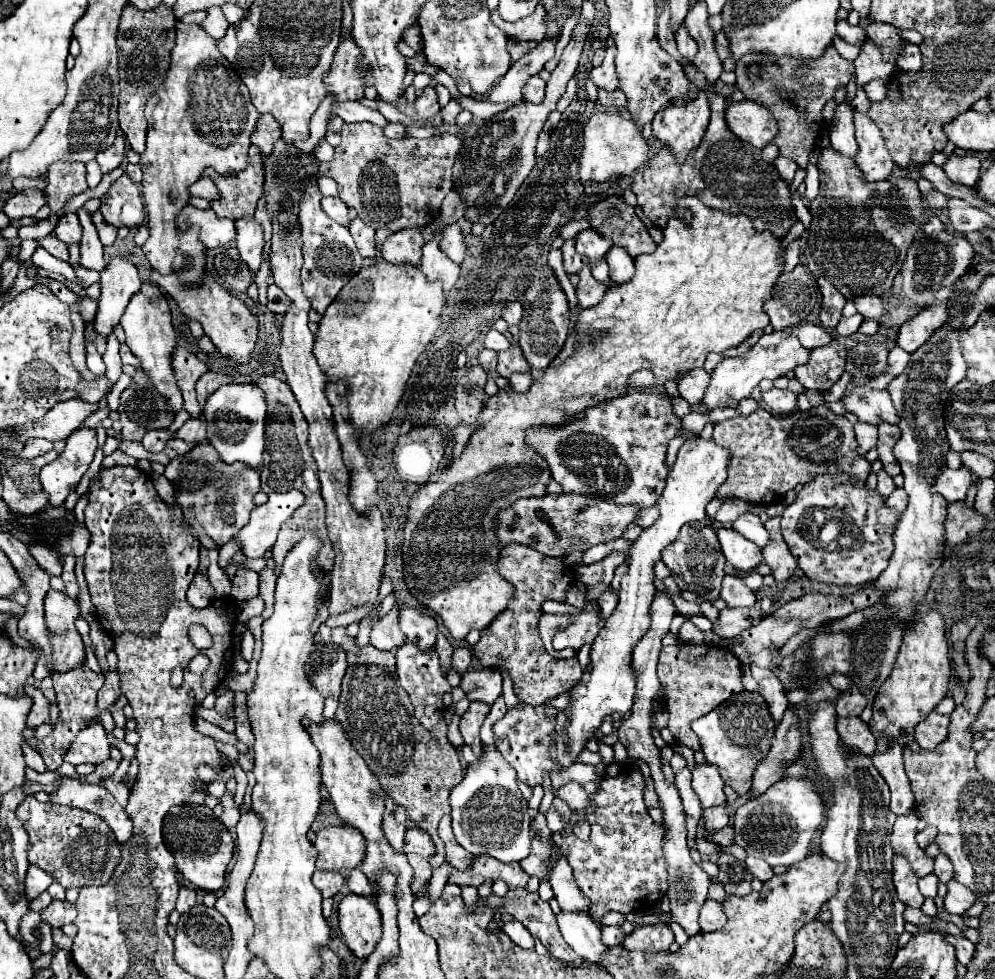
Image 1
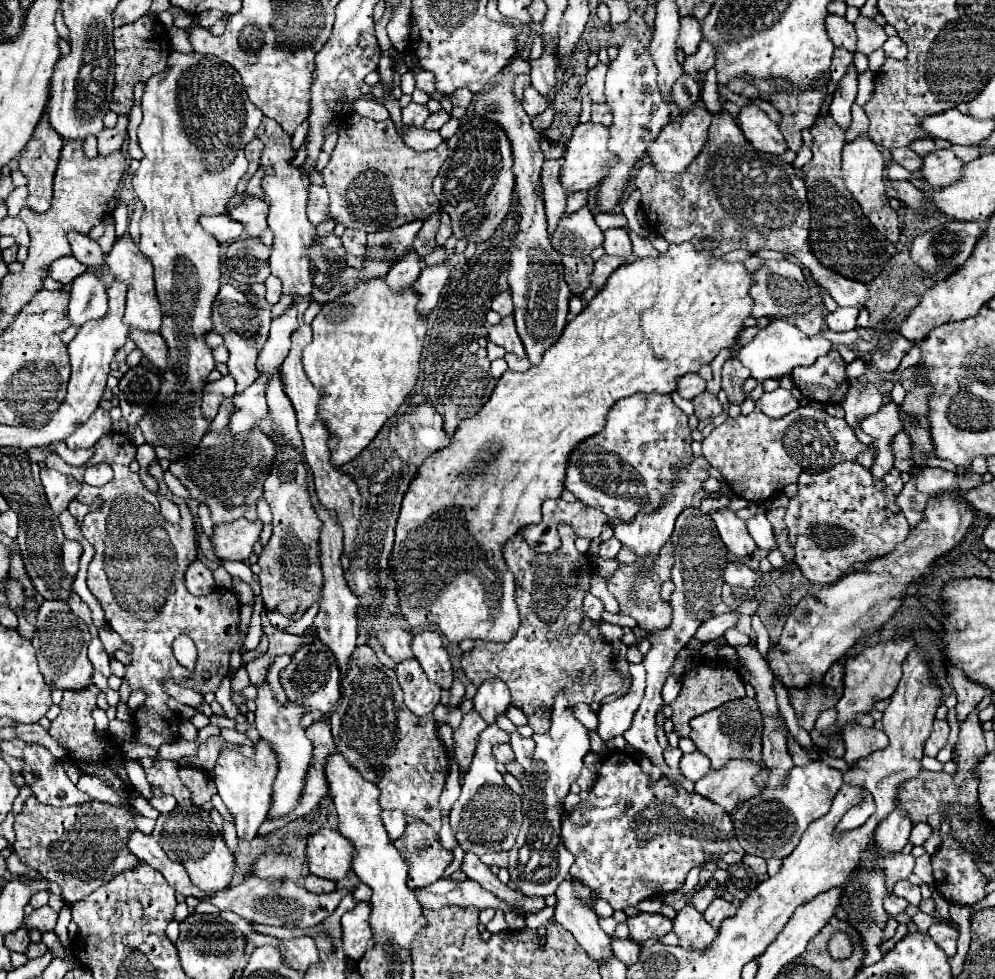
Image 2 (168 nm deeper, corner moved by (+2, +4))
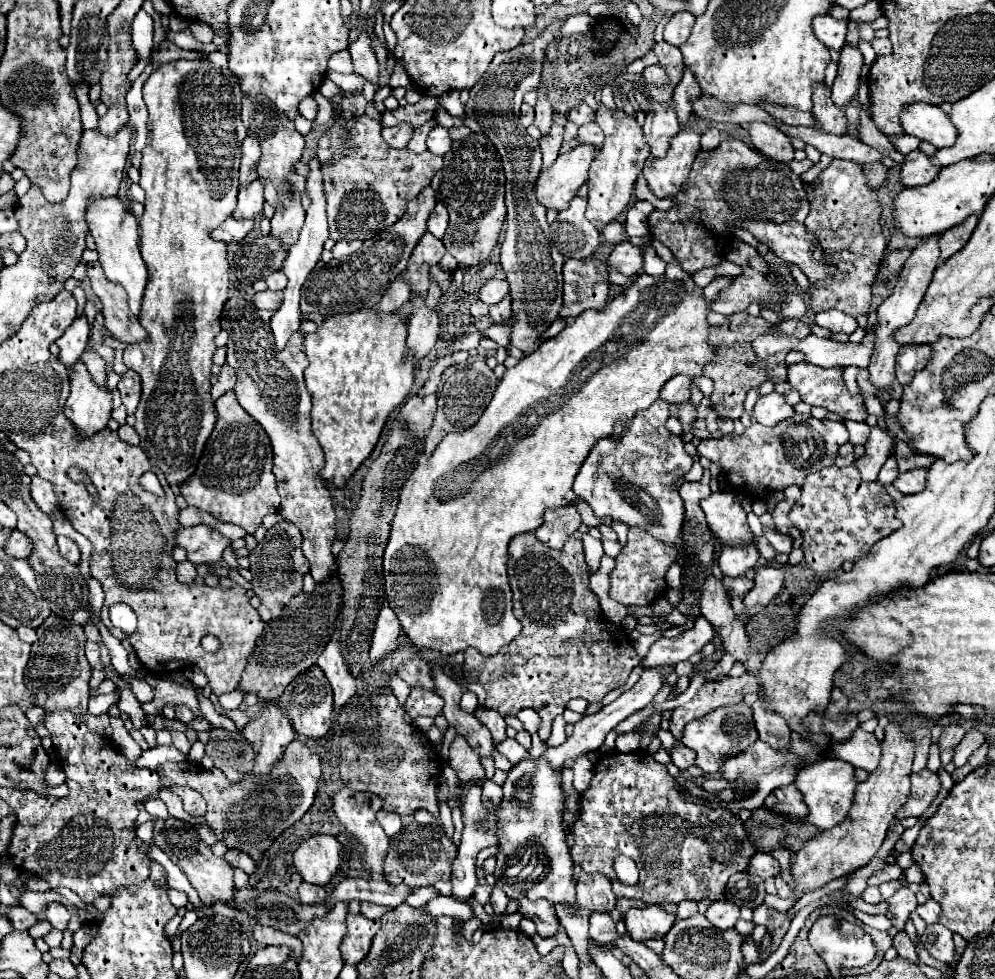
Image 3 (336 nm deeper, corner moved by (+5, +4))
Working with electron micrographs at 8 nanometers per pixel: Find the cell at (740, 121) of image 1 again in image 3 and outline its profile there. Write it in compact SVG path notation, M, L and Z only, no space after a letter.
M752 122L752 126L748 128L750 132L750 140L754 144L754 148L778 162L790 162L794 160L794 148L790 144L790 138L786 134L782 134L780 130L776 130L774 126L762 124L762 122Z

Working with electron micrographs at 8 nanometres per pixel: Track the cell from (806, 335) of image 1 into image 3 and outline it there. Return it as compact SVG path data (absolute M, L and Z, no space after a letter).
M910 344L910 346L900 346L898 356L896 356L896 378L900 384L910 384L914 374L924 370L932 356L932 348L926 344Z

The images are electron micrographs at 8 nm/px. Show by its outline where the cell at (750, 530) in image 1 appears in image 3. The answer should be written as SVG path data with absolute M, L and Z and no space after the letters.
M762 516L762 518L764 518L764 520L762 520L762 524L764 524L764 536L766 536L768 542L774 546L774 550L776 550L776 552L790 554L790 550L792 550L792 538L790 538L788 534L780 534L780 532L774 528L770 516Z

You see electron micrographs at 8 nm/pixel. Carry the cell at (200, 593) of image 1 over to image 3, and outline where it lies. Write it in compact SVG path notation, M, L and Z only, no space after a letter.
M180 562L178 566L176 566L176 578L178 578L178 582L182 582L182 584L192 584L194 582L194 578L196 578L196 566L192 566L190 562Z

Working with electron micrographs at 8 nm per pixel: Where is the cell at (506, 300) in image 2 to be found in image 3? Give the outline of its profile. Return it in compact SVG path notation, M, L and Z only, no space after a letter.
M488 280L480 292L478 292L478 298L486 304L498 304L504 296L508 296L508 282L506 280Z

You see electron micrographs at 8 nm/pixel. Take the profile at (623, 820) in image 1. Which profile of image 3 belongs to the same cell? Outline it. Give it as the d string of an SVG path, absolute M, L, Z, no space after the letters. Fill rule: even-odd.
M636 750L628 754L604 754L594 766L594 776L590 788L580 794L578 820L572 826L574 848L570 850L572 860L582 866L584 872L600 872L614 880L616 898L642 900L646 904L664 904L664 902L682 902L682 900L726 900L728 898L728 878L736 872L744 872L750 864L750 858L756 854L756 846L748 842L744 824L726 808L708 808L694 802L684 802L676 794L674 778L666 766L658 764L648 752ZM616 856L630 856L638 870L640 880L634 886L620 884L616 880L612 862Z

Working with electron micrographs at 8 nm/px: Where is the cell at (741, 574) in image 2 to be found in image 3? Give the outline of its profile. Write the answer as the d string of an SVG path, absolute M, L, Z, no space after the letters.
M748 542L742 546L724 546L720 554L720 568L726 576L742 576L748 568L754 568L758 562L760 552L756 548L756 542Z

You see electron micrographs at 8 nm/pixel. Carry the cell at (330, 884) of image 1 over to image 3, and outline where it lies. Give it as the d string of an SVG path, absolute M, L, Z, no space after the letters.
M302 882L302 884L300 884L298 894L300 894L300 902L306 904L306 906L320 904L320 902L326 900L326 890L320 888L320 886L312 886L312 884L308 884L308 882Z

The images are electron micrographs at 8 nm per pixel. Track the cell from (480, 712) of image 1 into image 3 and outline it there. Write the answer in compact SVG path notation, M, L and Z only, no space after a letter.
M456 736L450 746L450 766L456 770L460 782L466 786L484 780L484 768L480 764L480 756L460 736Z

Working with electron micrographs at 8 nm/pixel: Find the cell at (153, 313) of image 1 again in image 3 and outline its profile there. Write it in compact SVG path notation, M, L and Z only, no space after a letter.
M110 196L110 198L94 198L92 202L88 202L86 224L88 224L90 234L96 240L96 250L100 254L98 262L102 264L106 278L124 286L124 290L128 292L128 306L130 306L132 314L138 316L144 286L148 280L148 272L146 272L146 264L144 264L140 250L138 250L138 222L136 222L136 218L132 216L128 204L120 196Z

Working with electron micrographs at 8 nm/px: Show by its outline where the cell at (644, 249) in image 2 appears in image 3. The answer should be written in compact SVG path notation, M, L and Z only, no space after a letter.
M644 246L644 272L650 276L660 276L666 270L666 262L654 252L652 246Z

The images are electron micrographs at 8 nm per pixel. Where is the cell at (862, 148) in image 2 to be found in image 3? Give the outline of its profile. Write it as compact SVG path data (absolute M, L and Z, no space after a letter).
M832 160L808 190L808 202L810 214L804 222L804 228L806 232L814 234L814 242L822 250L822 260L828 266L836 268L836 274L832 274L830 278L812 282L810 308L814 312L838 308L858 318L870 308L870 288L876 280L878 264L886 250L886 242L880 230L882 210L876 194L866 186L860 164L850 160Z

